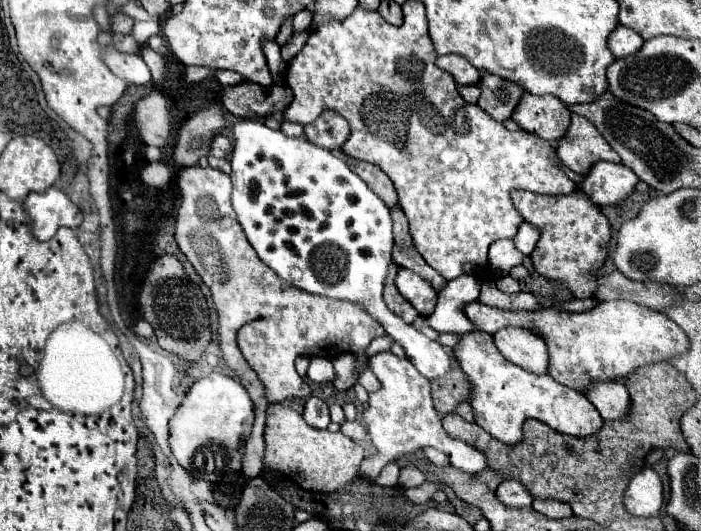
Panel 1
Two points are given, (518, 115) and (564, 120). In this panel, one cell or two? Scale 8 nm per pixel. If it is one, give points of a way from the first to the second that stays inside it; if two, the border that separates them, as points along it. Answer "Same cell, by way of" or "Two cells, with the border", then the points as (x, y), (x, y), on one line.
Same cell, by way of (547, 104)

